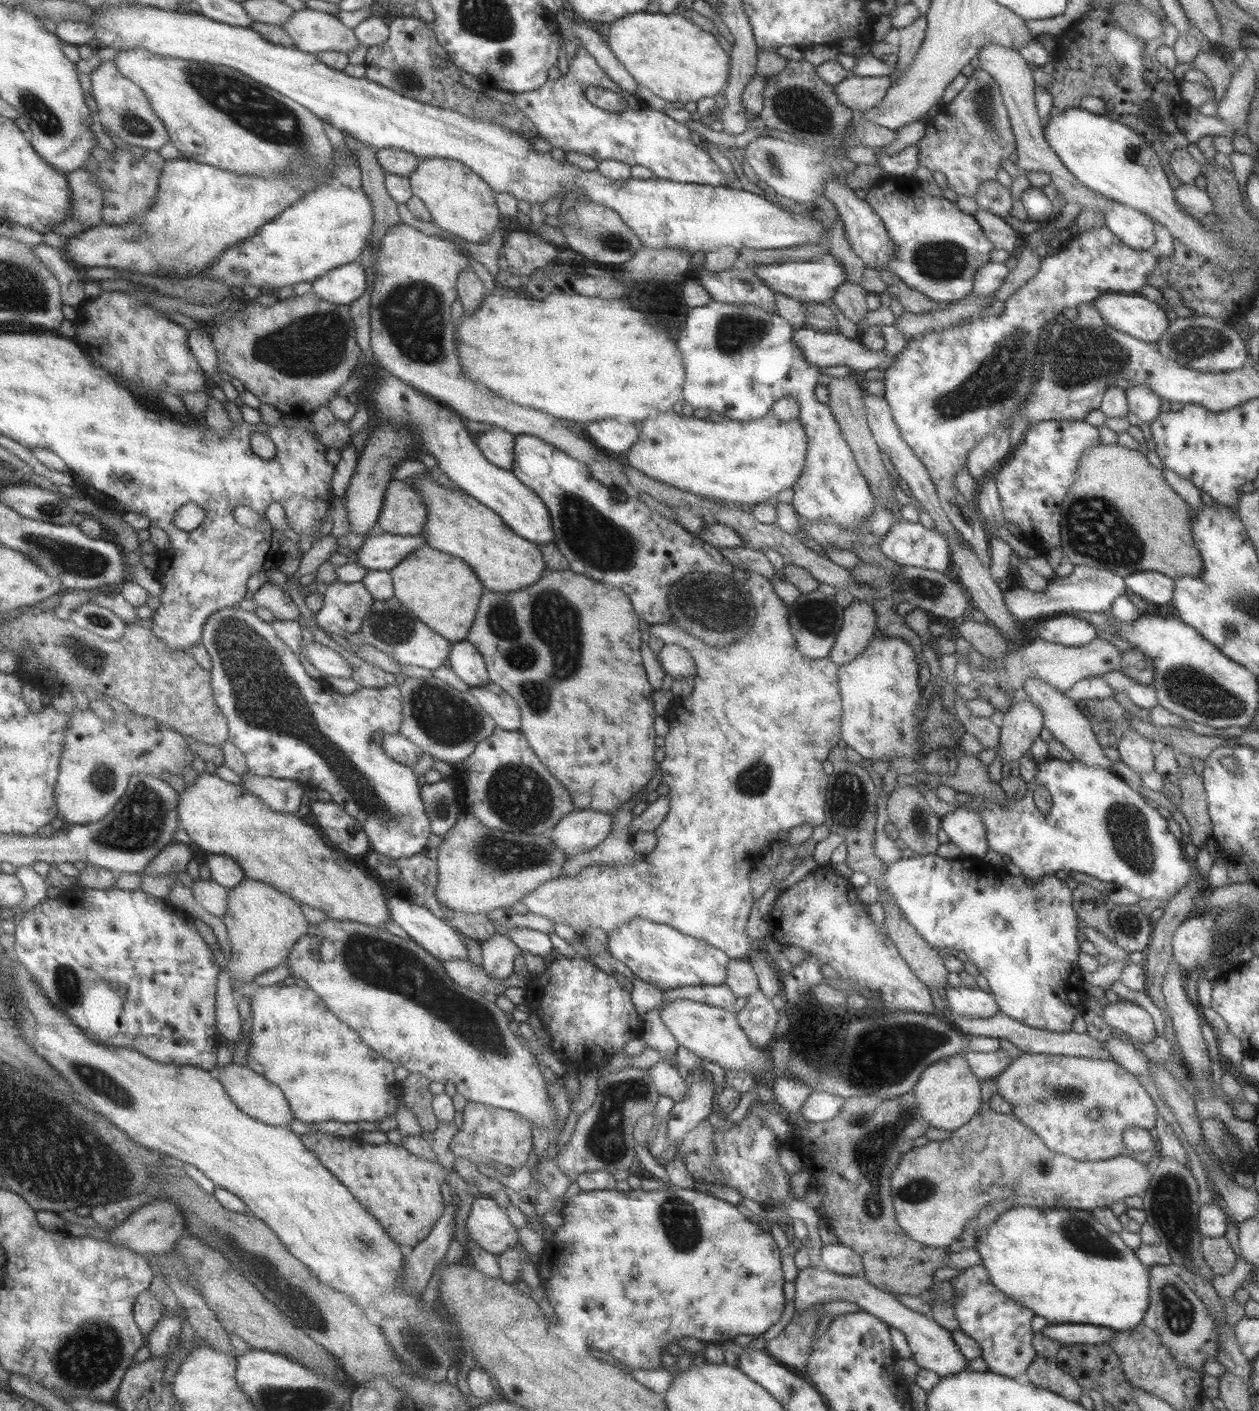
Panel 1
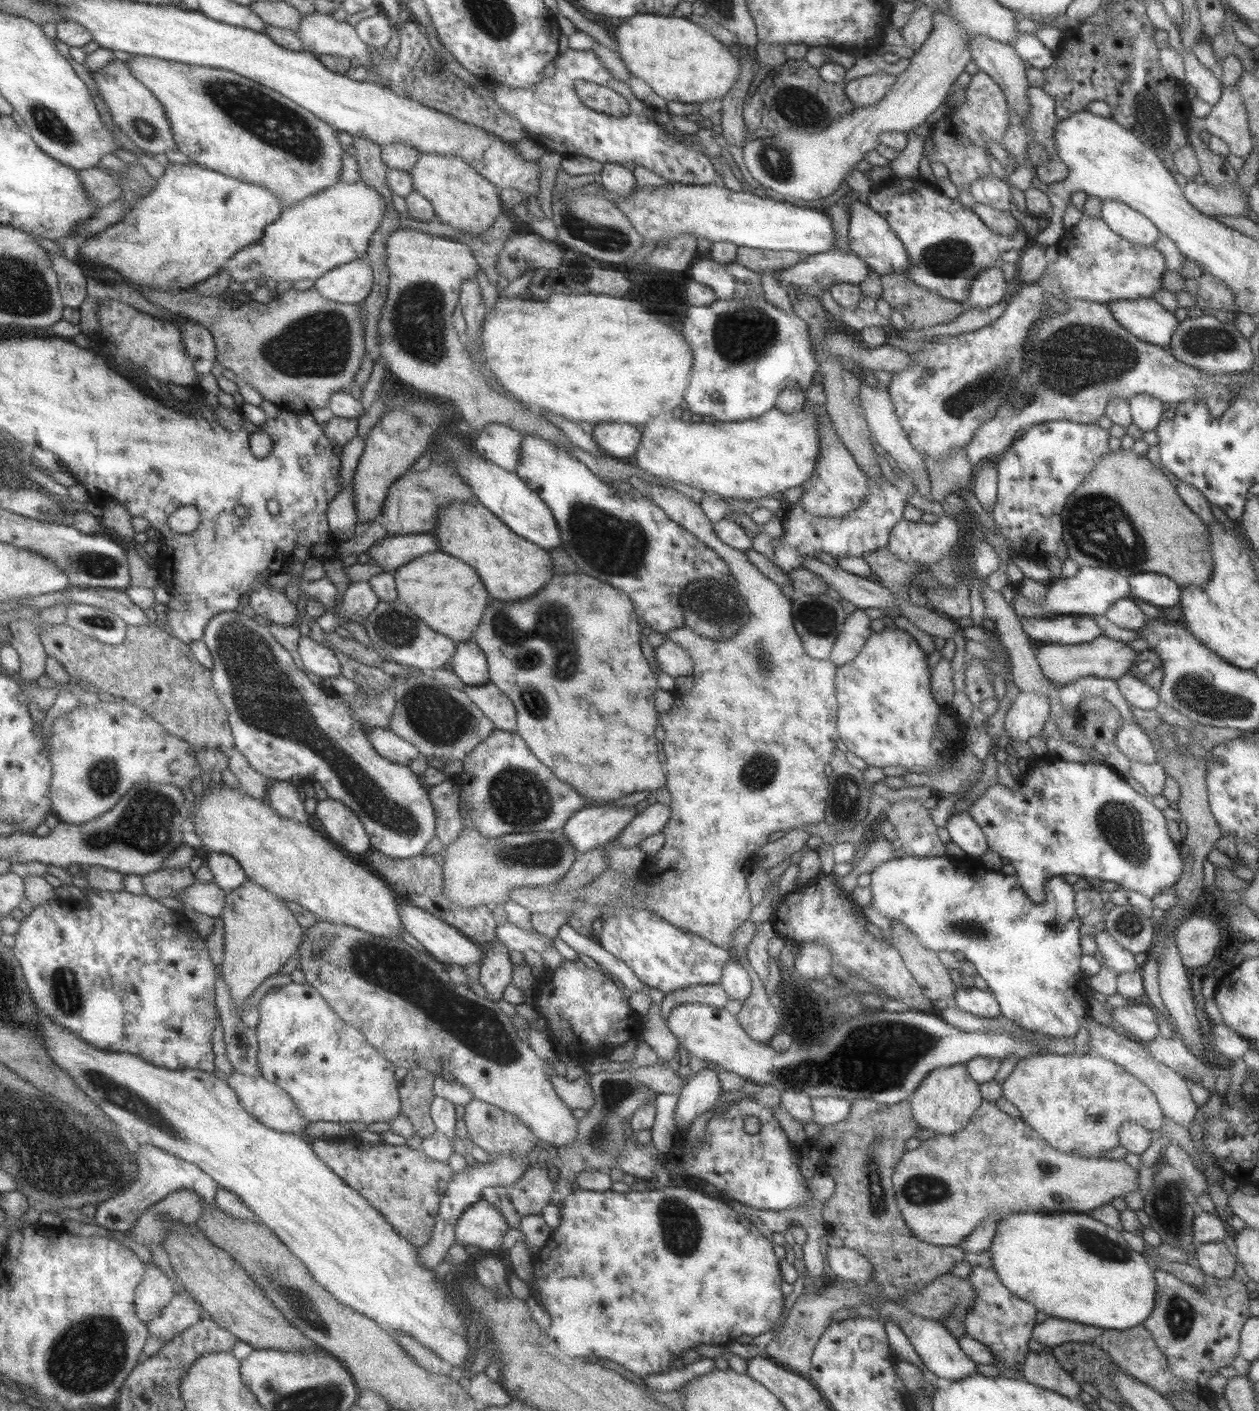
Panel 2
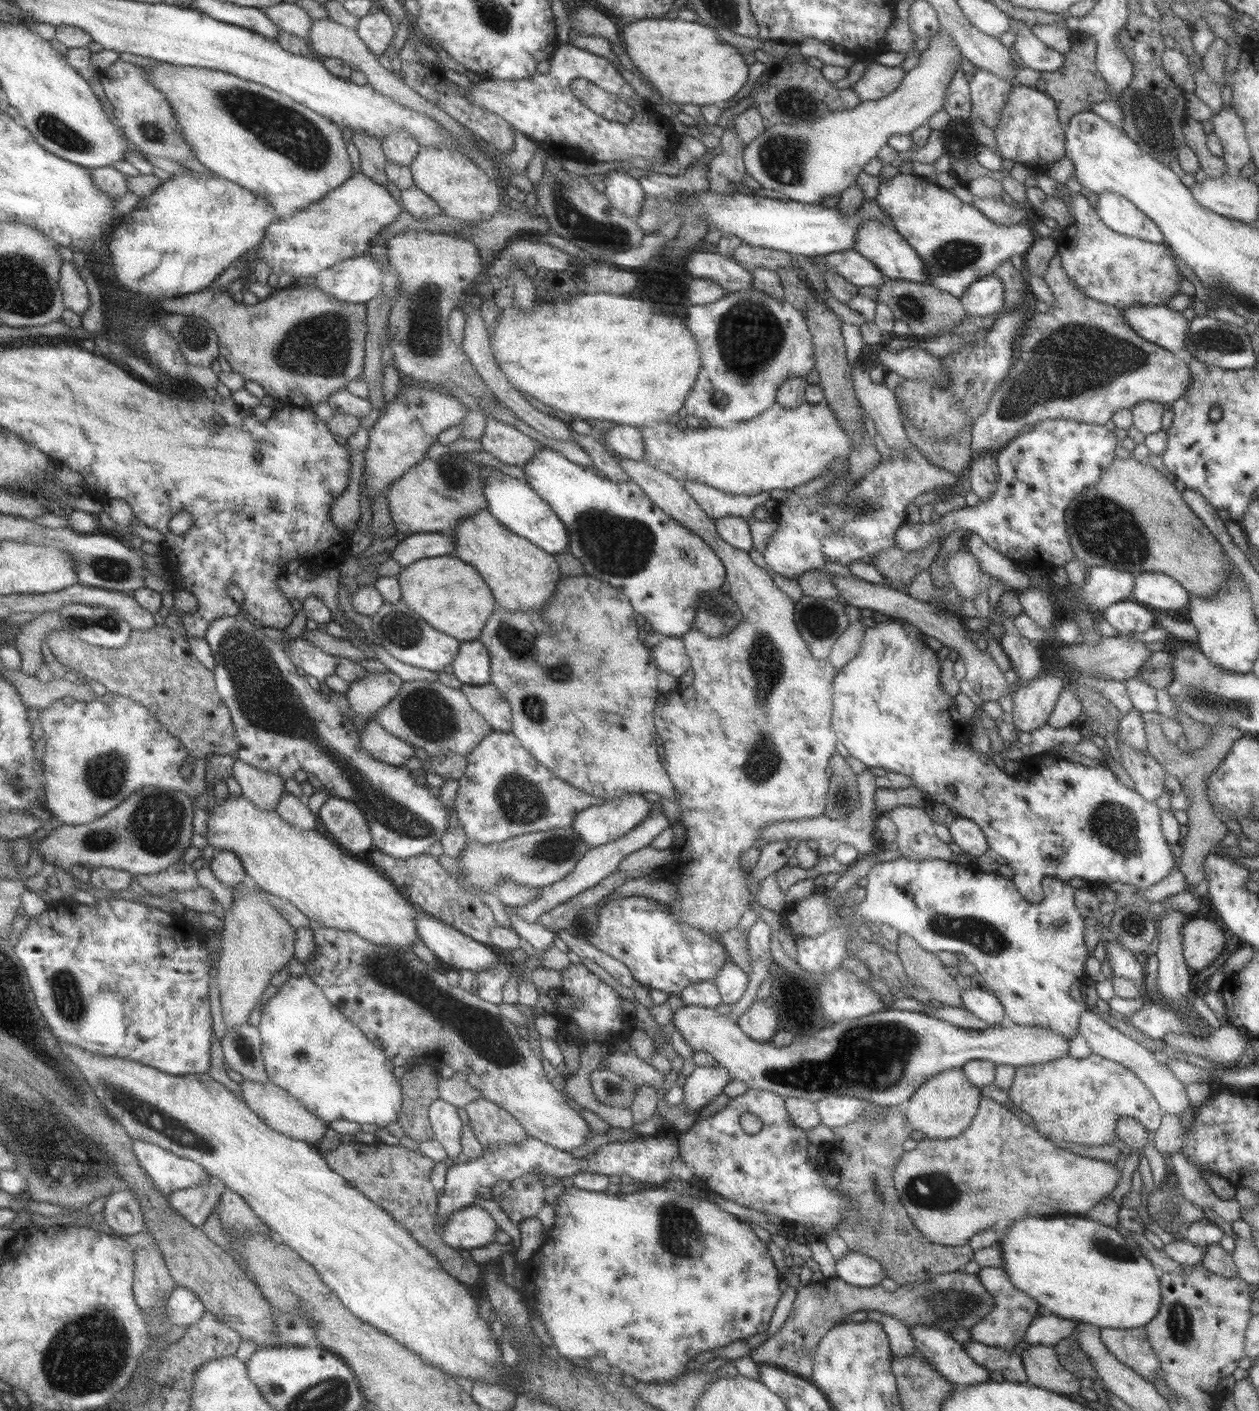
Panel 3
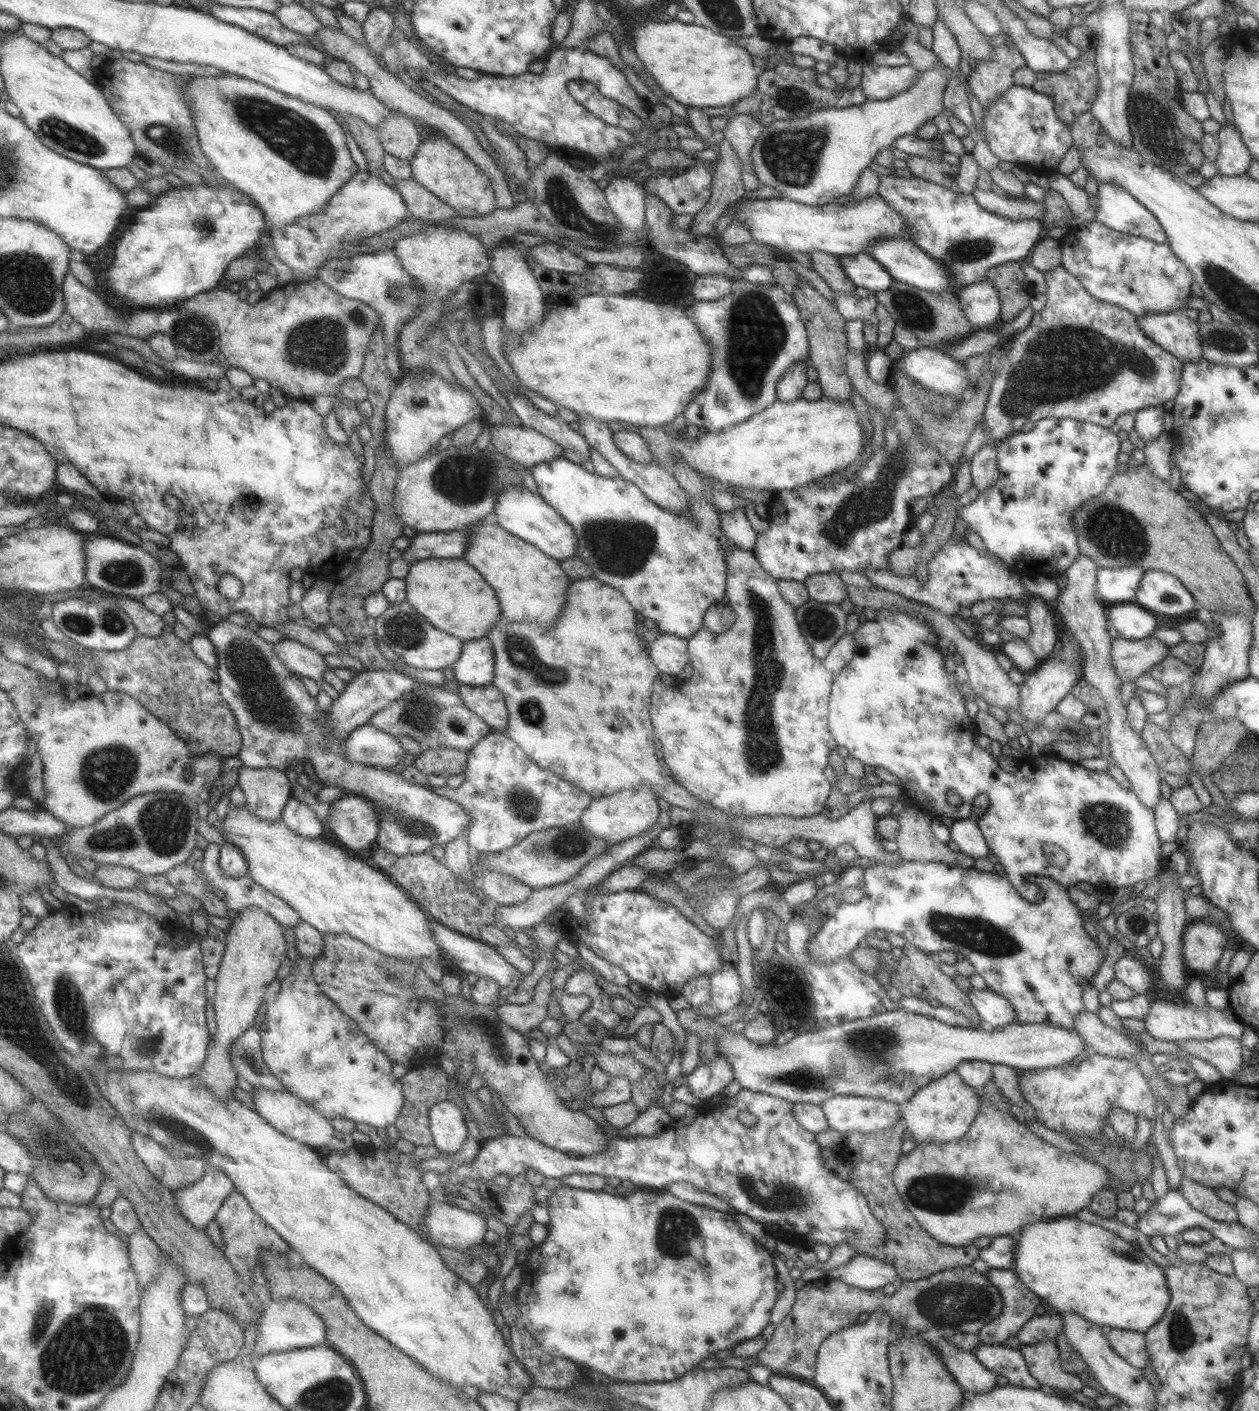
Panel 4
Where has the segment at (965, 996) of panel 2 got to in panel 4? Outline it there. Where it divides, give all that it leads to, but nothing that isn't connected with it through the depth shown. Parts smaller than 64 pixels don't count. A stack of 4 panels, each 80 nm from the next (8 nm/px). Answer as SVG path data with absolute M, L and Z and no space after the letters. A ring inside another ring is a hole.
M969 989L966 992L969 1002L977 1011L978 1017L987 1028L1000 1027L1015 1022L1011 1005L991 989Z

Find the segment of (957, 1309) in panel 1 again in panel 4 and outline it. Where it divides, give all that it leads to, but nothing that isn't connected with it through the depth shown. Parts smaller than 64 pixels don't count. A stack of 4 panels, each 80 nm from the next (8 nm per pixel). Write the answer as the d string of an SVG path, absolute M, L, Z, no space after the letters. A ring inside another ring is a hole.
M988 1268L984 1275L1001 1295L1003 1310L976 1334L981 1344L1001 1345L1007 1338L1015 1337L1021 1326L1035 1315L1040 1298L1025 1288L1011 1269Z

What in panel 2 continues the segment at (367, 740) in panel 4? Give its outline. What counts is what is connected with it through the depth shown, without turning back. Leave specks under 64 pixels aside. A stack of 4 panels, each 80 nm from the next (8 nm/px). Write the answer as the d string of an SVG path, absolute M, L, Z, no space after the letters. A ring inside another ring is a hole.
M373 728L370 737L377 752L393 762L409 765L421 756L419 748L391 729Z

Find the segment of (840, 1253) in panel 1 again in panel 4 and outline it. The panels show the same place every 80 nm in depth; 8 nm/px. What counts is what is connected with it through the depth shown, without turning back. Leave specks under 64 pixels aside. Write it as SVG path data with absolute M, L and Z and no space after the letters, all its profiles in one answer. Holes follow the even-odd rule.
M853 1255L848 1262L835 1267L832 1275L845 1284L860 1289L881 1289L882 1286L891 1282L900 1282L895 1269L886 1262L876 1257L867 1255Z

